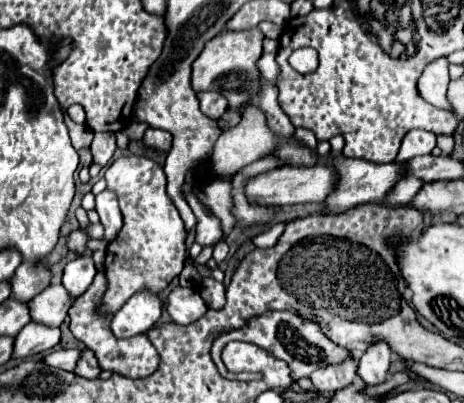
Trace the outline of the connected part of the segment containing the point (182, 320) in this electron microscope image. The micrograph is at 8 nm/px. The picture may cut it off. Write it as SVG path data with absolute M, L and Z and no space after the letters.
M174 288L168 296L168 314L176 324L192 324L206 314L206 304L198 288Z

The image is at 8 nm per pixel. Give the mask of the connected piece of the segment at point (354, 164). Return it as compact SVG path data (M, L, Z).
M338 156L334 160L328 160L332 168L340 174L340 186L336 188L336 194L332 194L330 200L326 200L328 208L332 212L342 212L346 208L352 208L356 204L366 204L366 202L380 202L388 192L408 176L408 166L406 162L390 162L390 164L374 164L366 160L350 160L344 156Z

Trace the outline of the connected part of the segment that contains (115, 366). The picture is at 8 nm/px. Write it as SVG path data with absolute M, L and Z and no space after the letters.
M98 272L94 282L90 284L90 288L82 296L76 298L72 310L68 312L70 330L80 342L94 344L94 354L98 358L100 370L110 370L114 374L124 374L126 378L146 378L146 376L156 372L160 356L158 356L156 348L152 346L152 342L146 338L146 334L138 334L138 336L132 336L132 338L116 338L112 334L112 330L110 330L112 314L100 312L106 286L108 286L108 282L106 282L104 272Z

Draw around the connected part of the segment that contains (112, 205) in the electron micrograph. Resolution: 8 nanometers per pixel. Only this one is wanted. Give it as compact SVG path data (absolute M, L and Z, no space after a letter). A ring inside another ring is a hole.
M104 190L96 196L96 212L100 214L100 222L106 230L106 240L112 242L122 228L122 212L118 206L118 196L112 190Z

